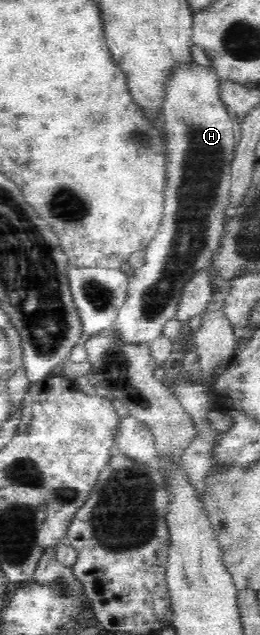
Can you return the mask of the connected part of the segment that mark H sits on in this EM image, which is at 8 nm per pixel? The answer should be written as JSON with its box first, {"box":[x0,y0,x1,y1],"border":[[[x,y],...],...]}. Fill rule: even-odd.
{"box":[111,63,235,345],"border":[[[198,63],[184,64],[176,68],[168,80],[164,104],[164,143],[165,143],[165,185],[163,192],[163,215],[152,240],[145,248],[144,262],[131,270],[129,296],[120,308],[111,330],[112,344],[148,345],[163,335],[164,326],[173,319],[179,308],[182,292],[193,274],[209,268],[212,253],[217,247],[223,232],[224,214],[228,208],[231,191],[231,164],[235,155],[233,122],[235,118],[227,111],[219,99],[220,78],[214,67]]]}

